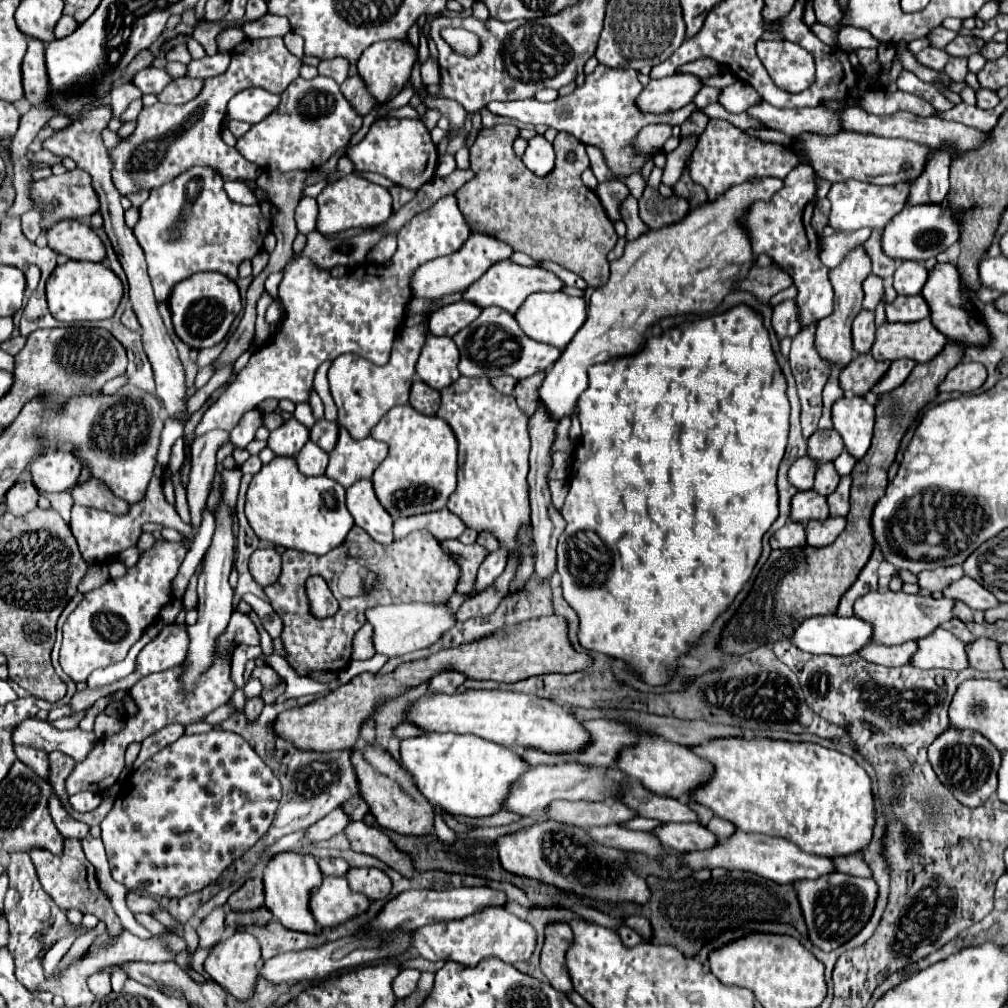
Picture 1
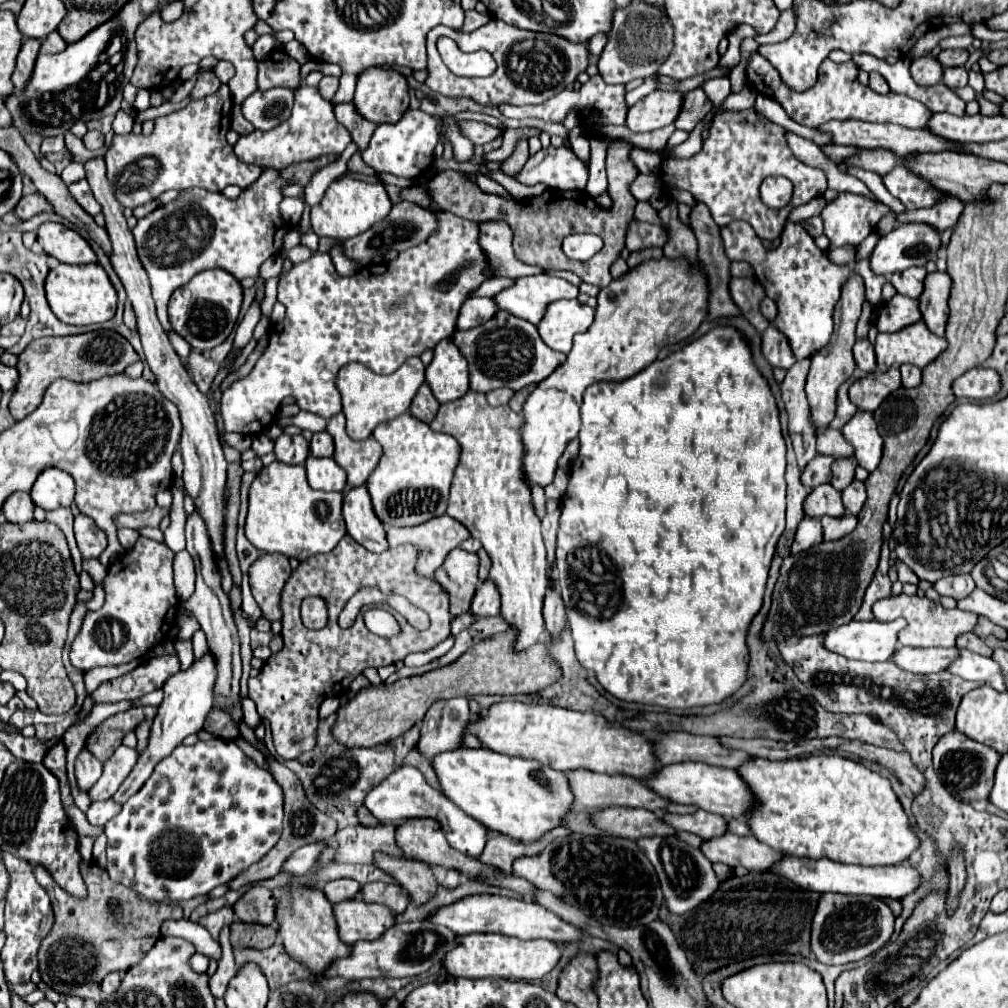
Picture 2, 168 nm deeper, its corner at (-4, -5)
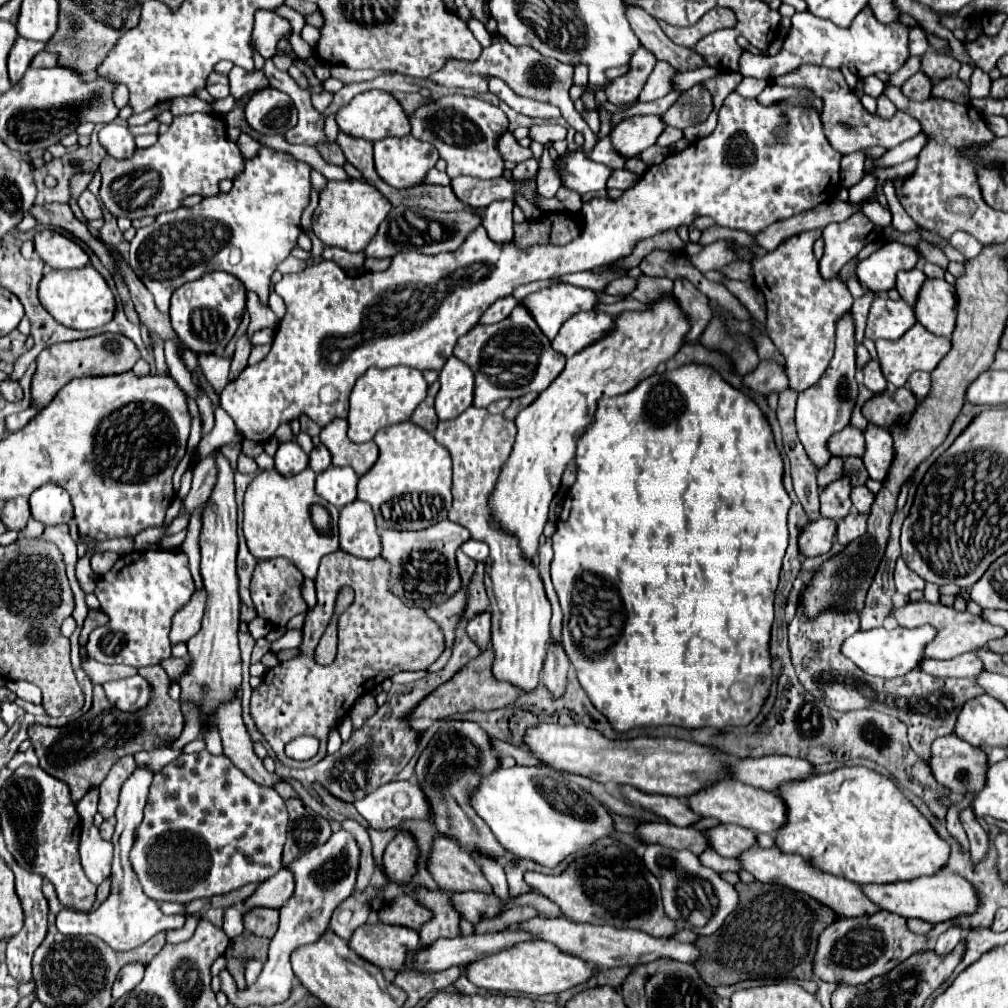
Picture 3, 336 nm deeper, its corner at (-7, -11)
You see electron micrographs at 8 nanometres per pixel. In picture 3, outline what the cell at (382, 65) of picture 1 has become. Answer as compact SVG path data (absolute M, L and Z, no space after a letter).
M368 90L368 92L354 96L348 106L342 106L336 112L336 124L338 124L340 132L354 136L354 138L364 138L368 142L378 142L388 136L400 138L400 136L410 134L410 124L408 124L406 112L402 110L402 106L398 104L398 100L394 96L390 96L388 92L382 92L382 90Z

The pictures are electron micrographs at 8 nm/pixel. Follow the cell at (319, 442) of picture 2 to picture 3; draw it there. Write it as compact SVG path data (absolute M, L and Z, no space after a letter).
M318 444L318 446L310 452L310 464L308 464L308 466L310 466L316 474L320 474L320 472L324 472L330 464L332 464L332 460L330 460L328 448L326 448L324 444Z

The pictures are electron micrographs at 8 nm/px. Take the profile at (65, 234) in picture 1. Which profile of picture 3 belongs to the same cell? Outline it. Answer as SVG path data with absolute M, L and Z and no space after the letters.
M42 230L34 236L36 254L56 270L70 270L90 264L88 254L70 238L54 230Z

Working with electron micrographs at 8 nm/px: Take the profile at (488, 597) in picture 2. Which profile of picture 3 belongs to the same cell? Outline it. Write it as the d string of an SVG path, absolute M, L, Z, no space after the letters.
M484 612L482 616L476 616L476 620L468 620L466 632L468 632L468 638L472 642L476 642L478 648L484 652L486 646L488 646L488 642L490 642L490 620L488 620L488 612Z

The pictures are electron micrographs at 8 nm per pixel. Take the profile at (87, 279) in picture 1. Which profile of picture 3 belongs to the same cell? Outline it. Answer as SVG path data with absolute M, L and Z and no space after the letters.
M84 266L76 270L52 270L42 276L38 286L38 298L42 306L54 316L56 322L76 328L76 330L90 330L100 328L114 318L114 294L108 288L106 280L94 266Z

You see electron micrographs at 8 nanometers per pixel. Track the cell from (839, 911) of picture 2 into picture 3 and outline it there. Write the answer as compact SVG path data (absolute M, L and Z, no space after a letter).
M878 912L876 916L866 916L860 920L836 918L836 924L828 926L822 936L814 956L814 976L822 982L840 982L848 986L860 986L876 976L884 976L910 956L918 952L932 950L926 936L914 934L906 926L906 918Z

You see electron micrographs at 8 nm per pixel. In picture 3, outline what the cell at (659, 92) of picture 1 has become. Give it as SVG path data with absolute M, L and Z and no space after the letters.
M634 116L612 128L612 146L624 158L634 158L652 144L662 134L664 122L660 116Z

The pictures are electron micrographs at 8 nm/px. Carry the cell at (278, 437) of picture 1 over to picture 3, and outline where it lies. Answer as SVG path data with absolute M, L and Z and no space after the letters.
M294 440L284 442L274 454L274 468L282 476L294 476L308 468L308 454Z

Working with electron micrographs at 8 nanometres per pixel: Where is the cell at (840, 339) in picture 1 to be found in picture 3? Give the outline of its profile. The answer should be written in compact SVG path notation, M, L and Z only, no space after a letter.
M844 316L838 324L838 336L836 336L836 354L824 372L824 376L808 390L798 396L796 404L796 430L798 438L808 454L808 458L814 462L816 468L822 468L830 460L828 450L828 438L842 428L850 424L852 410L856 406L858 398L858 382L856 382L856 344L854 344L854 322L852 316Z

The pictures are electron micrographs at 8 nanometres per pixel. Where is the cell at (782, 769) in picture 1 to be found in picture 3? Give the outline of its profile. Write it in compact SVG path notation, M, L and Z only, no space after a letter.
M862 766L838 768L828 774L816 774L812 780L800 780L800 784L786 784L780 792L788 804L788 824L776 832L776 846L788 854L800 854L812 866L844 876L860 886L864 884L892 884L900 880L914 880L920 876L932 876L948 864L950 844L938 836L932 824L920 814L920 810L896 788L896 784Z

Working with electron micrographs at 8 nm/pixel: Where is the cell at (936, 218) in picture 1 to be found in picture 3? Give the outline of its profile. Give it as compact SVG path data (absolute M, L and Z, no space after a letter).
M888 242L868 258L860 260L856 268L858 282L876 294L884 294L894 288L896 274L900 270L912 270L918 258L914 248L900 242Z

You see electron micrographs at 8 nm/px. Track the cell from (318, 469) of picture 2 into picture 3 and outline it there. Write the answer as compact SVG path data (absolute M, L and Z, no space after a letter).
M330 466L328 470L324 470L324 474L318 474L316 478L316 494L320 494L332 506L342 508L356 500L356 484L358 476L352 468Z

